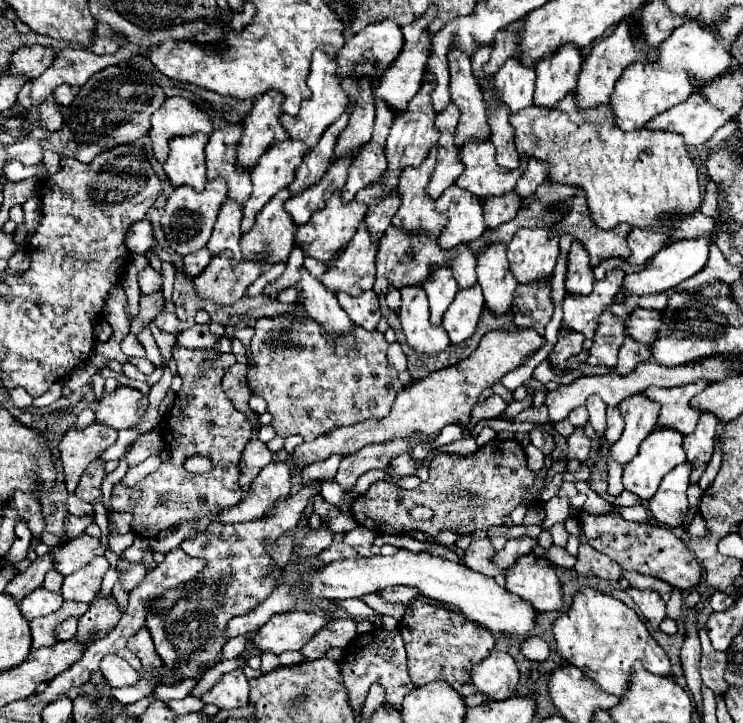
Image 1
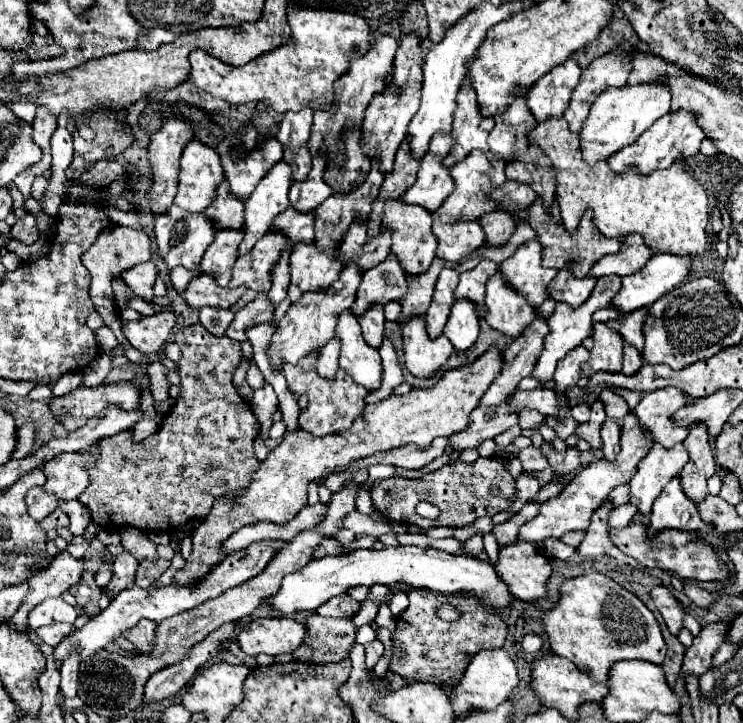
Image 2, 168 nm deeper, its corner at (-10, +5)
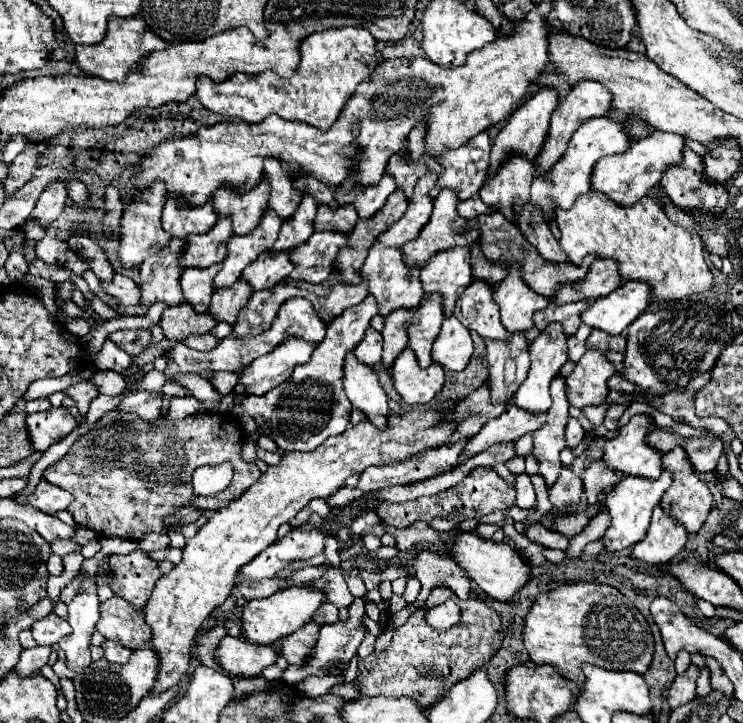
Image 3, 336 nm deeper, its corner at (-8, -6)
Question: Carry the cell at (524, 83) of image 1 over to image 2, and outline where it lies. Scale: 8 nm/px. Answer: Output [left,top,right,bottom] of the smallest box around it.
[488,90,538,162]

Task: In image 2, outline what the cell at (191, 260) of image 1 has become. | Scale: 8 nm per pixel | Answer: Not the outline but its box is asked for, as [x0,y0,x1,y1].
[170,266,202,292]

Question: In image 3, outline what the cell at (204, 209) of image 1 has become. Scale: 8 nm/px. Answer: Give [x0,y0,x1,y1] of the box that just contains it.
[140,239,184,307]

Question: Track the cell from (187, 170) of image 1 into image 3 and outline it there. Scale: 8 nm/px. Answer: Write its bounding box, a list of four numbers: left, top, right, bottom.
[162,199,216,239]

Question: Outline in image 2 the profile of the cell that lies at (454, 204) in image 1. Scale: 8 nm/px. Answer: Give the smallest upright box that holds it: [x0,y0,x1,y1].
[432,220,484,262]

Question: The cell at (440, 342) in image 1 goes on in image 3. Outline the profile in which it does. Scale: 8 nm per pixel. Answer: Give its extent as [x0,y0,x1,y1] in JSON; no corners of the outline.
[392,349,444,403]

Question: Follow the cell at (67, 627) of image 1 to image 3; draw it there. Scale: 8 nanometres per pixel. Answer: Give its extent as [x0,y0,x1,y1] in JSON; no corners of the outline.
[14,645,50,677]

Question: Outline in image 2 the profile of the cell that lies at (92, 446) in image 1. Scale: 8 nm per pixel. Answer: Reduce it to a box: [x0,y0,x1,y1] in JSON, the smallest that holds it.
[44,444,98,500]

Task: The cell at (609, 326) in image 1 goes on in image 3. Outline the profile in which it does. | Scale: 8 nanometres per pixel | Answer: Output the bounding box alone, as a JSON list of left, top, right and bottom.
[566,351,614,409]

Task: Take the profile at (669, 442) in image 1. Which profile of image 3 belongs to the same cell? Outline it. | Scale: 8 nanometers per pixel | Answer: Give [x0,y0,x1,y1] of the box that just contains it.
[600,471,672,553]

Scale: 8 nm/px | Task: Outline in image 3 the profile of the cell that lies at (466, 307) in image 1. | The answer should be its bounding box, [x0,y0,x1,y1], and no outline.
[432,315,472,371]

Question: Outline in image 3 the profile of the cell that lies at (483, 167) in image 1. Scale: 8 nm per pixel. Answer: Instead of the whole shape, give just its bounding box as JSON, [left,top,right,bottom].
[402,191,478,269]

